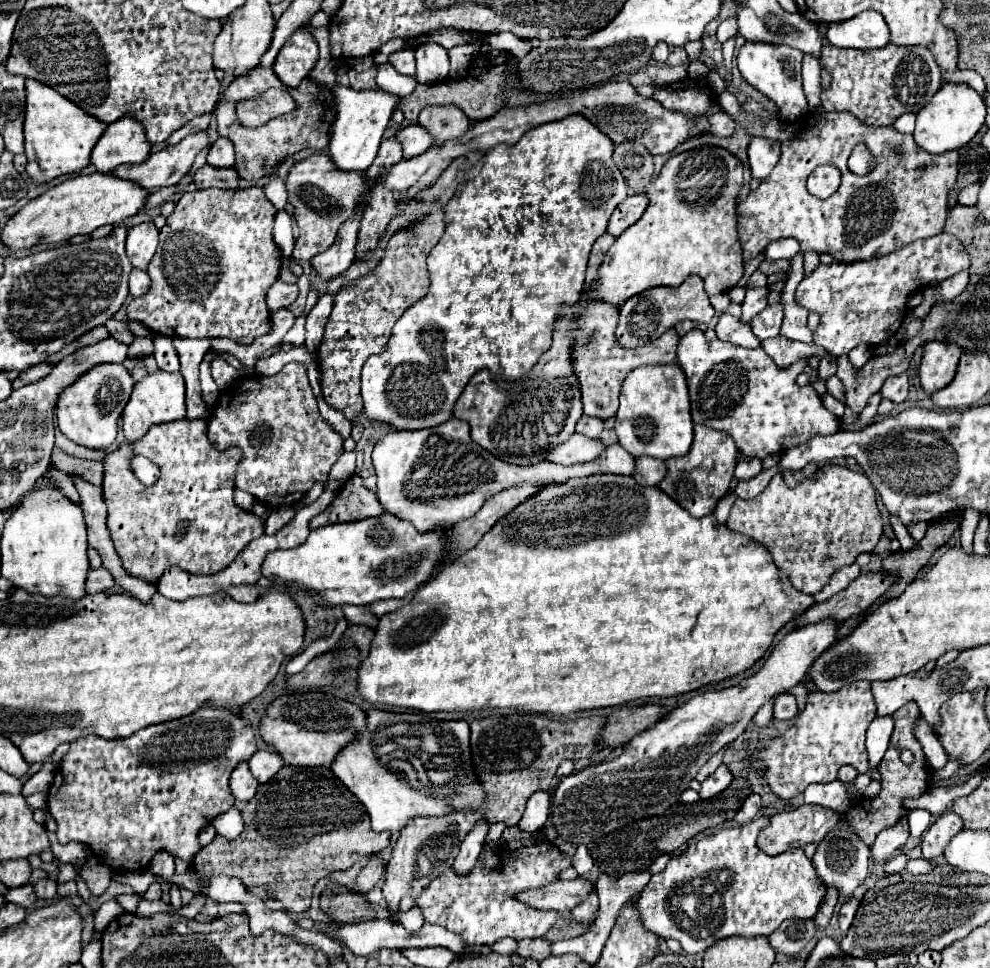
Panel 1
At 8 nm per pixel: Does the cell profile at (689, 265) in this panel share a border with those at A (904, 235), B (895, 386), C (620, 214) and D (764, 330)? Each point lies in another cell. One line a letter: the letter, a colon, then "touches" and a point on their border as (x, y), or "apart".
A: touches (737, 233)
B: apart
C: touches (639, 218)
D: apart

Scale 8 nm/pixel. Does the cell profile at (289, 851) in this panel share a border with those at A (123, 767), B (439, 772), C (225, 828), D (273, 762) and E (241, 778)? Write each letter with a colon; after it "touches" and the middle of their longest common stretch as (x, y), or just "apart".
A: touches (195, 856)
B: touches (359, 801)
C: touches (239, 834)
D: touches (272, 775)
E: touches (255, 792)

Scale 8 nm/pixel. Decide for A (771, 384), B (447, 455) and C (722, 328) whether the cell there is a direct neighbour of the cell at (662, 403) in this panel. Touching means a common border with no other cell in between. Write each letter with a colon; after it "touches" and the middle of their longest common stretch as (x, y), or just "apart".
A: touches (687, 389)
B: touches (626, 450)
C: apart

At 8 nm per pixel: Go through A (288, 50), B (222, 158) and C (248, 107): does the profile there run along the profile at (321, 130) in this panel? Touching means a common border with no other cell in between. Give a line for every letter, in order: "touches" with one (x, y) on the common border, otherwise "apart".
A: touches (299, 84)
B: touches (233, 147)
C: touches (269, 120)

